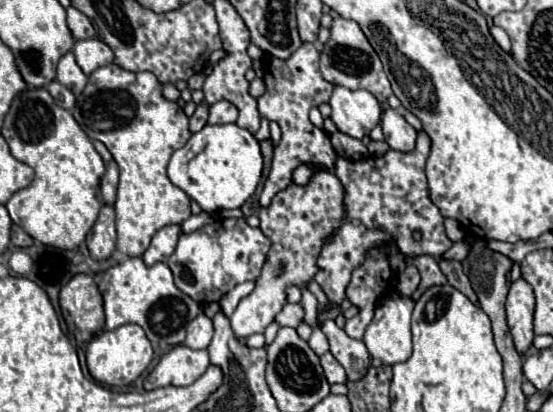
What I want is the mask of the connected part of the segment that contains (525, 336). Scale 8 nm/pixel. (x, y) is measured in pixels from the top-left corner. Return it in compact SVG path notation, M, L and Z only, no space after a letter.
M518 279L510 285L505 311L510 335L514 339L514 347L520 355L524 355L534 341L534 325L532 325L534 293L532 293L532 287L524 279Z

